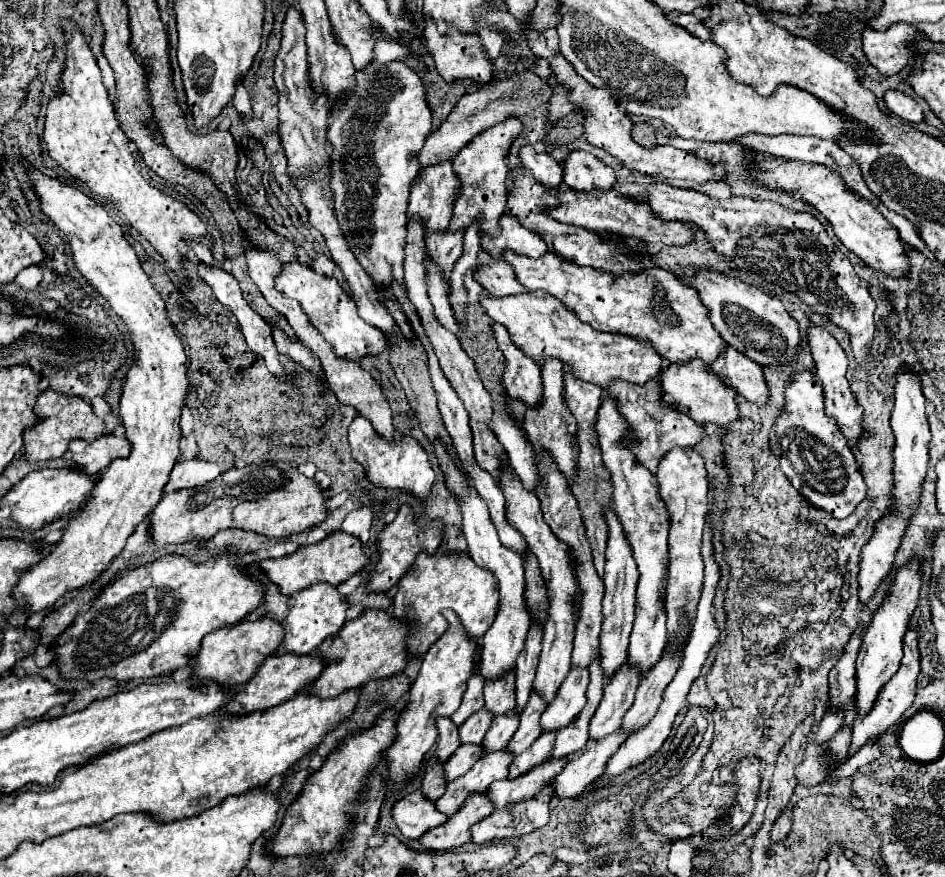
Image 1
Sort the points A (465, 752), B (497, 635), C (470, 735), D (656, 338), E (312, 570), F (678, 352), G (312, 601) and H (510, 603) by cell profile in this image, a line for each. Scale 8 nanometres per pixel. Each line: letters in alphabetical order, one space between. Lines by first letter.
A
B H
C
D F
E
G

